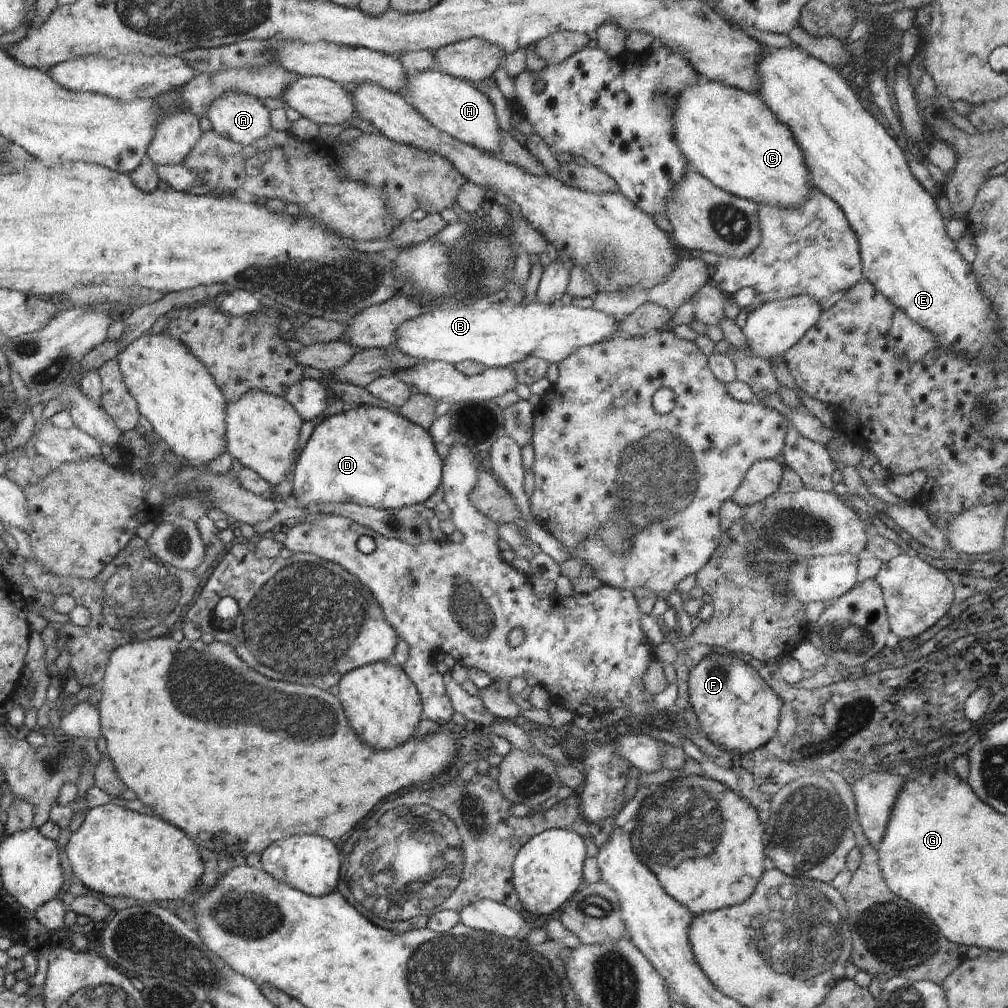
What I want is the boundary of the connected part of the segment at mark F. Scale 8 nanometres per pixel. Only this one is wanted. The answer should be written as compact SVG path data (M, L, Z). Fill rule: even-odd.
M712 653L692 668L689 676L689 704L700 722L700 730L721 749L749 753L767 744L779 732L784 702L758 672L742 659Z

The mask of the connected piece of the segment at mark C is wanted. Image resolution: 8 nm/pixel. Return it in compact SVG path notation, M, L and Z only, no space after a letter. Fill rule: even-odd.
M700 74L699 81L690 89L683 90L683 92L684 94L680 94L680 98L676 100L676 114L674 114L673 123L675 124L675 139L683 150L690 169L706 177L714 186L720 187L734 196L755 202L758 205L795 209L796 207L801 207L811 197L812 190L817 187L815 186L811 170L807 165L803 150L796 142L794 135L791 136L791 130L783 122L780 122L779 118L776 118L776 115L769 110L766 103L758 95L753 95L725 84L712 82Z

